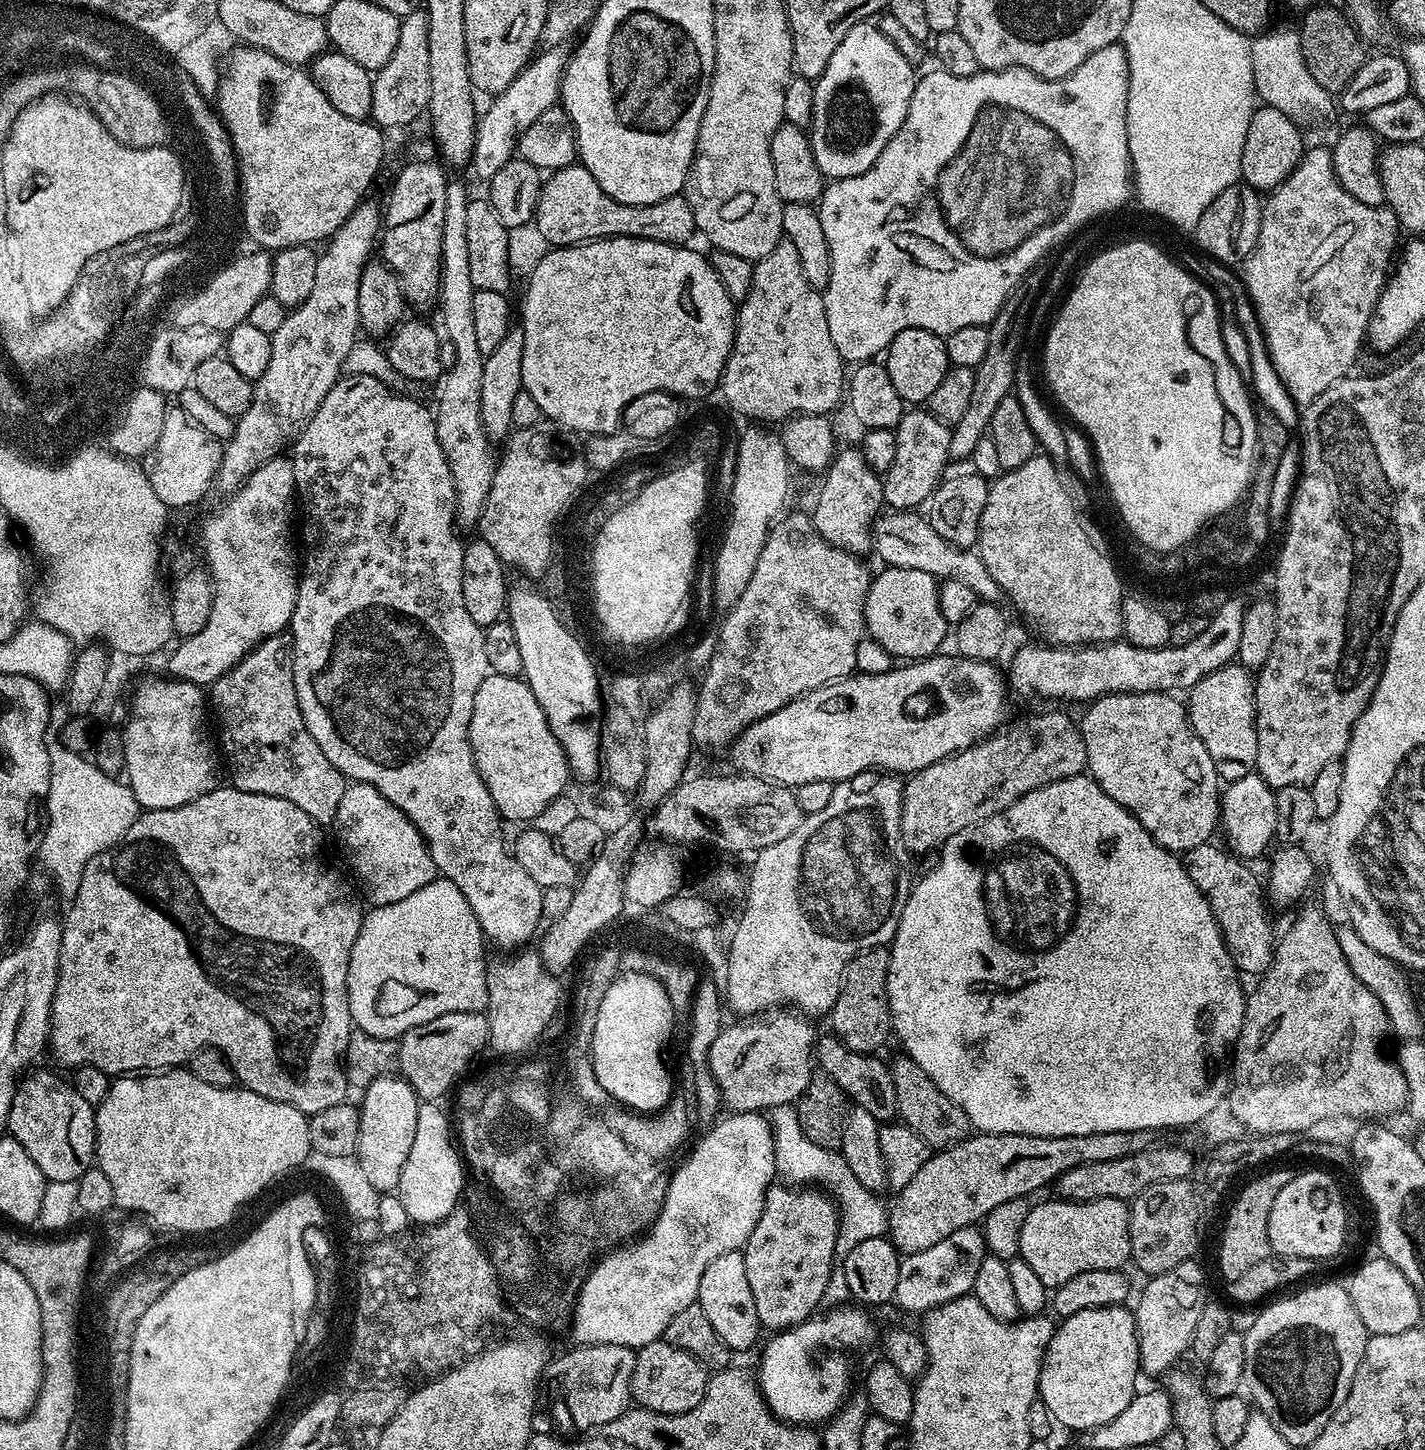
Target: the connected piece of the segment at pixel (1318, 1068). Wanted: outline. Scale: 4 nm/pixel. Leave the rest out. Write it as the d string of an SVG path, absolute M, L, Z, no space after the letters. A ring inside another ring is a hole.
M1304 908L1296 916L1296 921L1289 926L1284 932L1284 937L1279 937L1272 953L1272 965L1268 967L1267 972L1259 977L1256 989L1249 991L1246 996L1244 1006L1244 1021L1240 1036L1234 1045L1234 1051L1230 1056L1230 1087L1226 1092L1226 1104L1232 1107L1232 1116L1241 1124L1242 1127L1248 1128L1249 1133L1257 1136L1266 1134L1282 1134L1283 1132L1295 1132L1297 1134L1307 1133L1308 1128L1315 1123L1330 1118L1351 1118L1356 1122L1364 1122L1369 1118L1384 1118L1391 1112L1396 1112L1405 1107L1408 1103L1408 1090L1406 1078L1400 1069L1397 1061L1384 1053L1384 1035L1389 1035L1390 1027L1386 1010L1382 1002L1373 994L1370 989L1358 978L1355 977L1353 970L1347 965L1346 957L1342 954L1342 948L1338 944L1336 929L1333 922L1328 921L1328 916L1320 908ZM1265 1001L1284 1003L1285 1006L1274 1006L1270 1012L1271 1018L1267 1021L1264 1018Z

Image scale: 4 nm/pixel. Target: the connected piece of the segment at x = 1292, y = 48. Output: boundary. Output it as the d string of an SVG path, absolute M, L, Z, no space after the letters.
M1293 25L1274 28L1259 33L1252 40L1251 69L1254 71L1257 97L1267 107L1282 111L1306 130L1310 124L1322 123L1329 116L1332 104L1334 108L1334 102L1331 93L1314 81L1314 76L1306 67L1299 31Z

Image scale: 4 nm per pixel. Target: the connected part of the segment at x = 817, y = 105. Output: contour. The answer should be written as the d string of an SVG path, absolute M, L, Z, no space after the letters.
M875 23L856 24L846 30L846 38L842 38L842 42L838 42L838 50L830 54L826 70L822 70L820 77L814 81L810 139L814 162L824 177L829 181L854 178L874 166L878 154L906 118L906 110L918 79L915 70L914 64L902 56L901 51L880 32Z

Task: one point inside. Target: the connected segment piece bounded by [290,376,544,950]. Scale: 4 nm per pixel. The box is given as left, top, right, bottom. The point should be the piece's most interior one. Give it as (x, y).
(386, 660)

